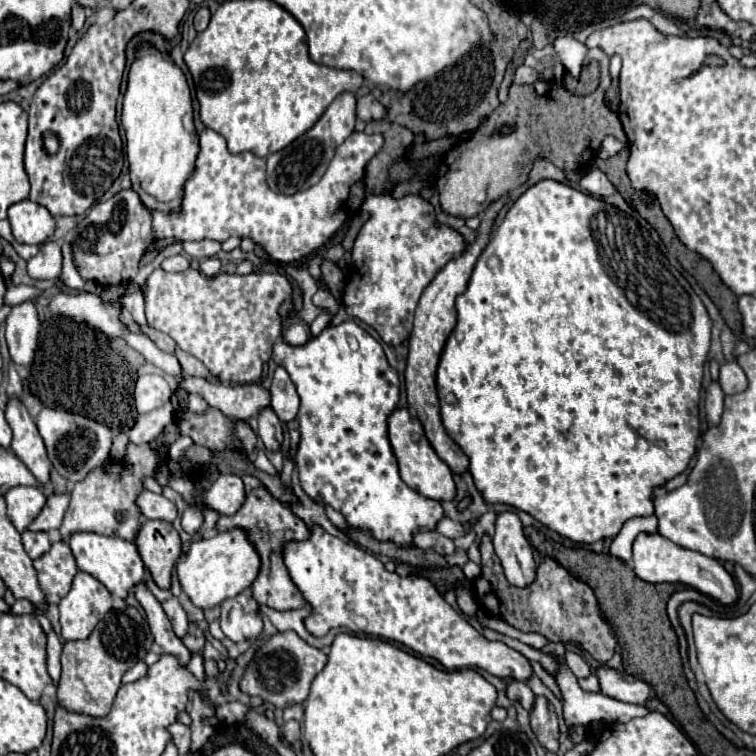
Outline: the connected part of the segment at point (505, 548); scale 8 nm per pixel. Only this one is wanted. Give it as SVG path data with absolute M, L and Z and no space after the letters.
M506 510L496 518L494 550L502 560L506 578L514 586L528 586L534 580L537 564L532 558L532 548L522 532L518 514Z

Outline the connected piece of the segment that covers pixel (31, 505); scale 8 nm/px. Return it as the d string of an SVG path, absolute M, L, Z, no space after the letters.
M16 486L4 494L4 500L8 504L8 518L18 532L24 532L46 504L46 496L34 486Z

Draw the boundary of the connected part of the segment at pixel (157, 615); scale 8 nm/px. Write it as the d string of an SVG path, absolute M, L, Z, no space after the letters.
M144 582L136 584L132 588L132 592L136 594L140 606L144 608L146 612L146 622L150 626L150 632L156 640L156 644L166 652L166 654L176 654L180 664L186 666L188 660L190 660L190 650L174 636L172 632L172 626L170 626L170 620L162 608L162 604L154 598L154 594L148 590L148 586Z

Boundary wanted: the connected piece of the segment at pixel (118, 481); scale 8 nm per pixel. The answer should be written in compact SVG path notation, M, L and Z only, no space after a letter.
M128 442L126 454L120 462L106 462L104 466L94 468L84 480L76 482L72 488L72 500L66 510L64 522L60 526L62 540L72 532L96 532L102 536L122 538L126 542L136 542L140 530L142 512L136 506L138 494L144 490L144 478L156 478L158 468L164 460L160 448L154 448L150 442L134 444Z

